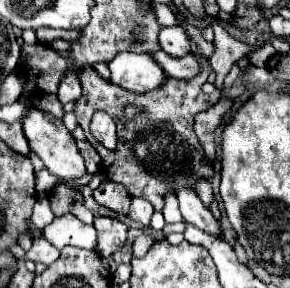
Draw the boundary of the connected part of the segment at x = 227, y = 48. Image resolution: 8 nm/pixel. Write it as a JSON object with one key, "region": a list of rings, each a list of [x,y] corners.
{"region":[[[216,19],[212,21],[212,29],[214,29],[214,47],[216,47],[216,49],[214,49],[214,53],[208,57],[208,63],[210,63],[210,67],[212,67],[214,73],[216,73],[214,85],[216,85],[218,89],[222,89],[224,77],[230,73],[232,65],[234,65],[238,59],[242,59],[246,53],[250,53],[252,47],[248,47],[248,45],[242,43],[242,41],[232,39]]]}

